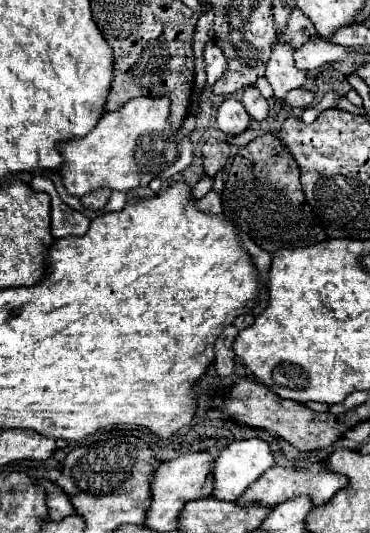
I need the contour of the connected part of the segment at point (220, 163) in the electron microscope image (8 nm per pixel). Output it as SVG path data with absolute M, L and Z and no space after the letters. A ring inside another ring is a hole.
M209 140L203 144L203 168L207 176L215 176L227 162L229 162L231 150L227 142L215 142Z

